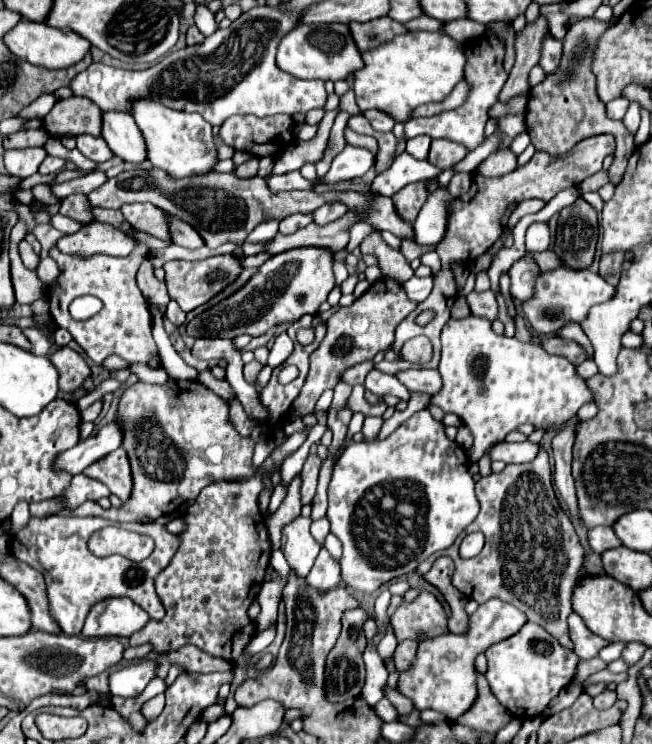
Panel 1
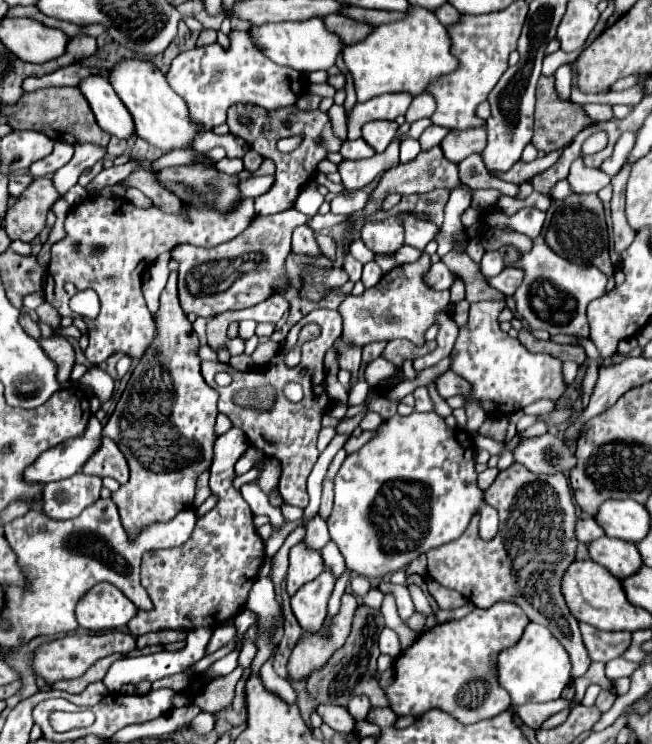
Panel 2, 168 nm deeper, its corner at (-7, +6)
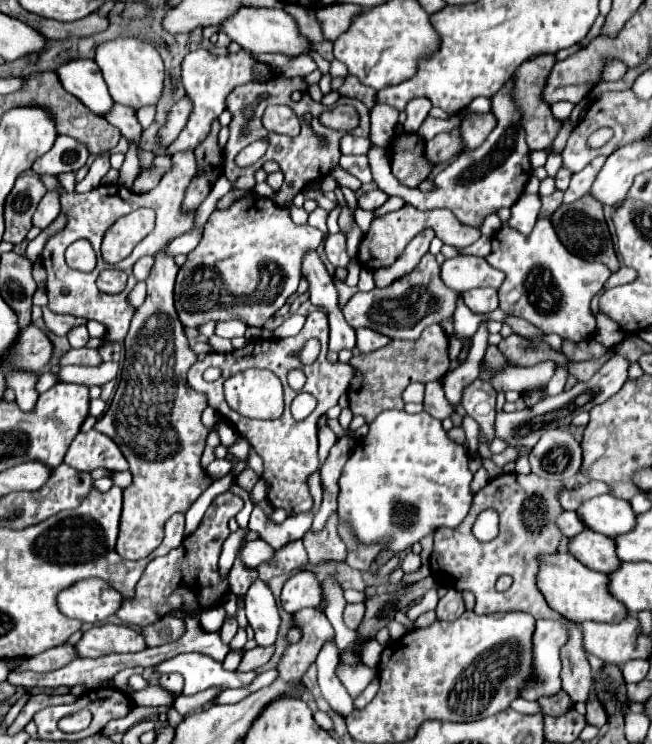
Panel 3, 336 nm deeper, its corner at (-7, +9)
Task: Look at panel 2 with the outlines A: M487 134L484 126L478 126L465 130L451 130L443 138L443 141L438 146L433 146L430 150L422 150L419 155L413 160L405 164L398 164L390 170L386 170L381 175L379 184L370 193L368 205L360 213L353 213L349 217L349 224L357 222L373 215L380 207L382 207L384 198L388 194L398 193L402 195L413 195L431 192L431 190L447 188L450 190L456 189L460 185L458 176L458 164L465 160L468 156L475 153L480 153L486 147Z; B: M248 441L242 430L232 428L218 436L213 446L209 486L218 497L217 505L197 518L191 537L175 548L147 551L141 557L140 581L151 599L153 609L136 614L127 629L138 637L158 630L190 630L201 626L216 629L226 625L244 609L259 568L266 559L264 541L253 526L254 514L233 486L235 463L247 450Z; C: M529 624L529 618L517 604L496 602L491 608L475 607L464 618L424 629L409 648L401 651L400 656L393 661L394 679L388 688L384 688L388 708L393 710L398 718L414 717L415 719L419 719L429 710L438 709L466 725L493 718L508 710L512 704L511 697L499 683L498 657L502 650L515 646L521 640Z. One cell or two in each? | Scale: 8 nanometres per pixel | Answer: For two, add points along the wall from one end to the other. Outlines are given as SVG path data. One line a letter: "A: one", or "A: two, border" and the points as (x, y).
A: two, border (440, 145), (443, 154), (457, 165)
B: one
C: one

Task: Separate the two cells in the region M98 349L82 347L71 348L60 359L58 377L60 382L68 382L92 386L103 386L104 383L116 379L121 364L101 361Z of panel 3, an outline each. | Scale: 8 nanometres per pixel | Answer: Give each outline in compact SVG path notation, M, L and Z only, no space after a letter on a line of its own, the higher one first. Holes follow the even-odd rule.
M82 347L79 349L71 348L60 359L60 366L66 366L69 364L80 364L87 367L97 367L104 361L101 361L100 353L98 349Z
M103 362L97 367L87 367L80 364L60 366L58 377L60 382L68 382L92 386L103 386L104 383L116 379L119 375L121 364L117 362Z

